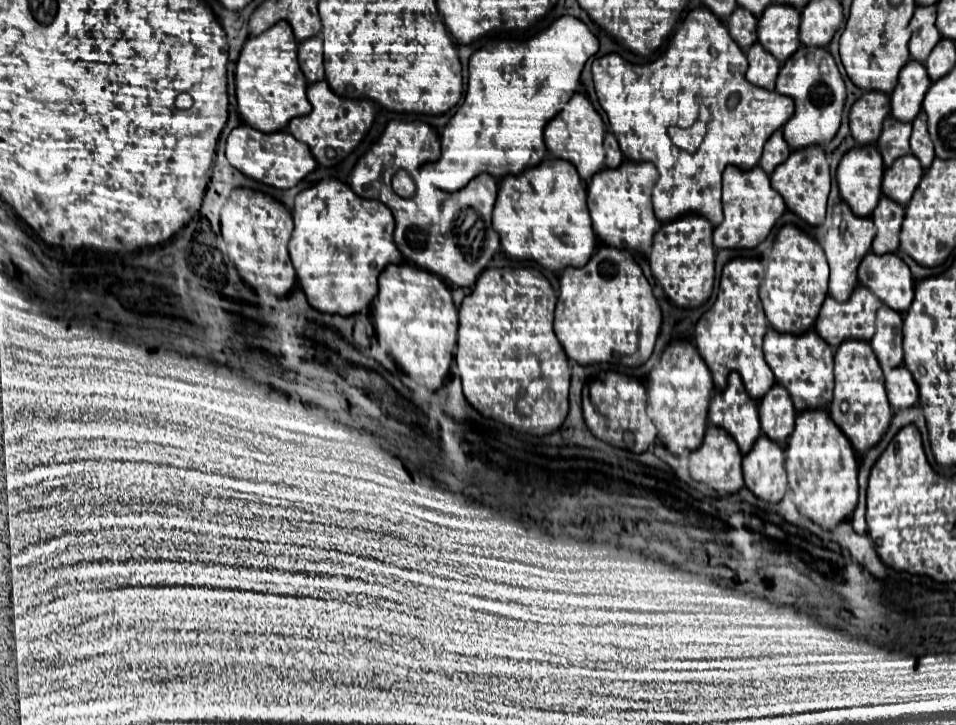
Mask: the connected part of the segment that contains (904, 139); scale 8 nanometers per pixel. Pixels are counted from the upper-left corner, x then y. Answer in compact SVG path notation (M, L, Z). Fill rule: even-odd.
M888 117L884 121L884 129L878 139L878 149L882 153L886 167L890 167L898 157L910 153L910 145L908 145L910 131L912 131L910 123L902 123L894 117Z

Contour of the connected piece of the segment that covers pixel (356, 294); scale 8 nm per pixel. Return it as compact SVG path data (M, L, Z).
M326 179L316 183L310 189L304 189L296 195L296 207L292 211L294 233L288 243L290 259L294 263L302 291L308 297L308 303L322 313L354 315L368 307L378 293L378 275L390 263L402 263L404 257L398 251L392 233L394 217L392 211L378 199L358 197L346 183L338 179Z

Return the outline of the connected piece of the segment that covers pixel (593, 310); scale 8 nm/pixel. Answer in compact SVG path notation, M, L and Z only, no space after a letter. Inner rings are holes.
M604 245L584 267L566 267L558 293L554 333L570 359L580 365L620 363L628 367L648 361L660 333L662 313L651 285L628 251Z

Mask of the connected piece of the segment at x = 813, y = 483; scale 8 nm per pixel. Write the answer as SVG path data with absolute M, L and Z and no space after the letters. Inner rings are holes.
M808 409L802 411L796 417L796 429L788 439L786 447L786 471L788 471L788 487L790 487L790 499L798 507L798 511L818 523L822 529L834 529L840 521L850 519L852 511L858 503L858 465L852 451L850 441L846 435L832 423L828 411L824 409Z

